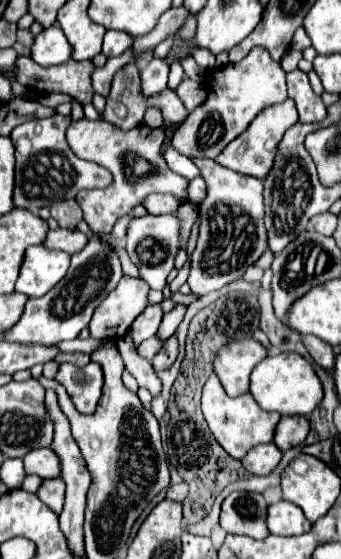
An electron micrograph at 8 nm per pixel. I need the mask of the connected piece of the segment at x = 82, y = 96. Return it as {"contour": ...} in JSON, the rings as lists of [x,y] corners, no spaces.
{"contour":[[[19,56],[17,80],[29,88],[43,88],[47,92],[63,92],[77,98],[81,104],[89,104],[93,98],[91,72],[95,70],[91,60],[69,60],[59,66],[39,66],[33,58]]]}

